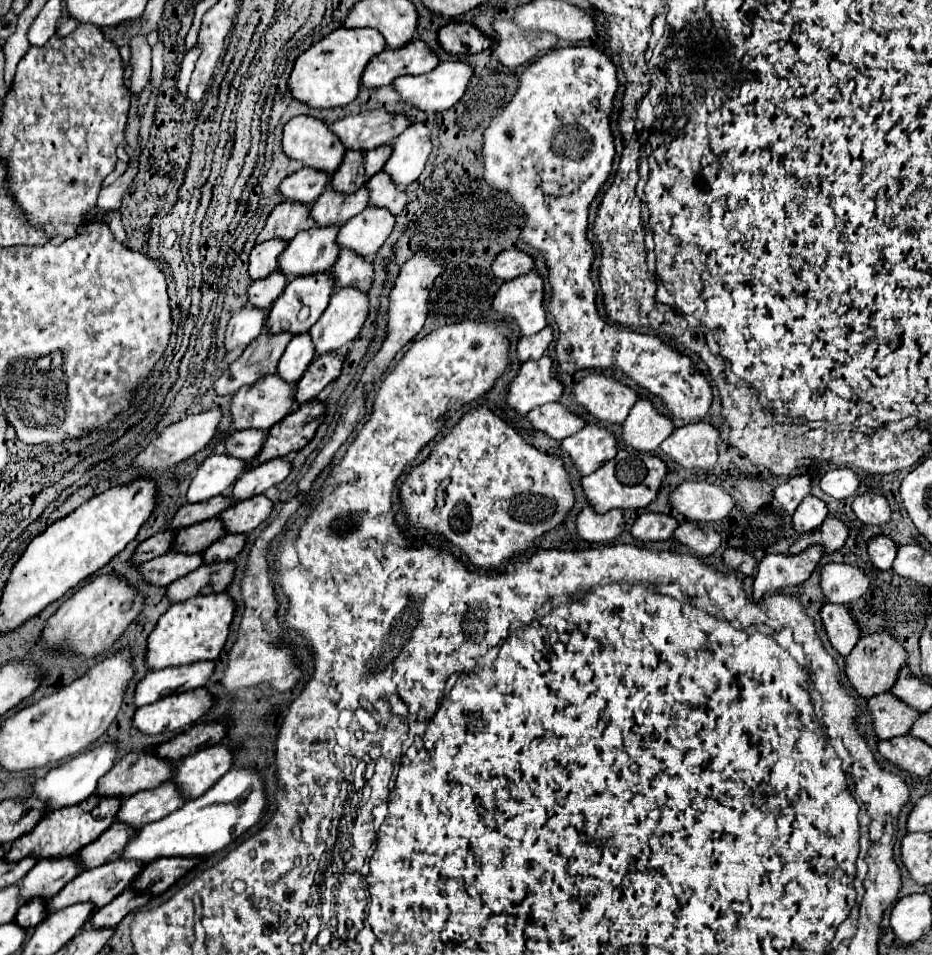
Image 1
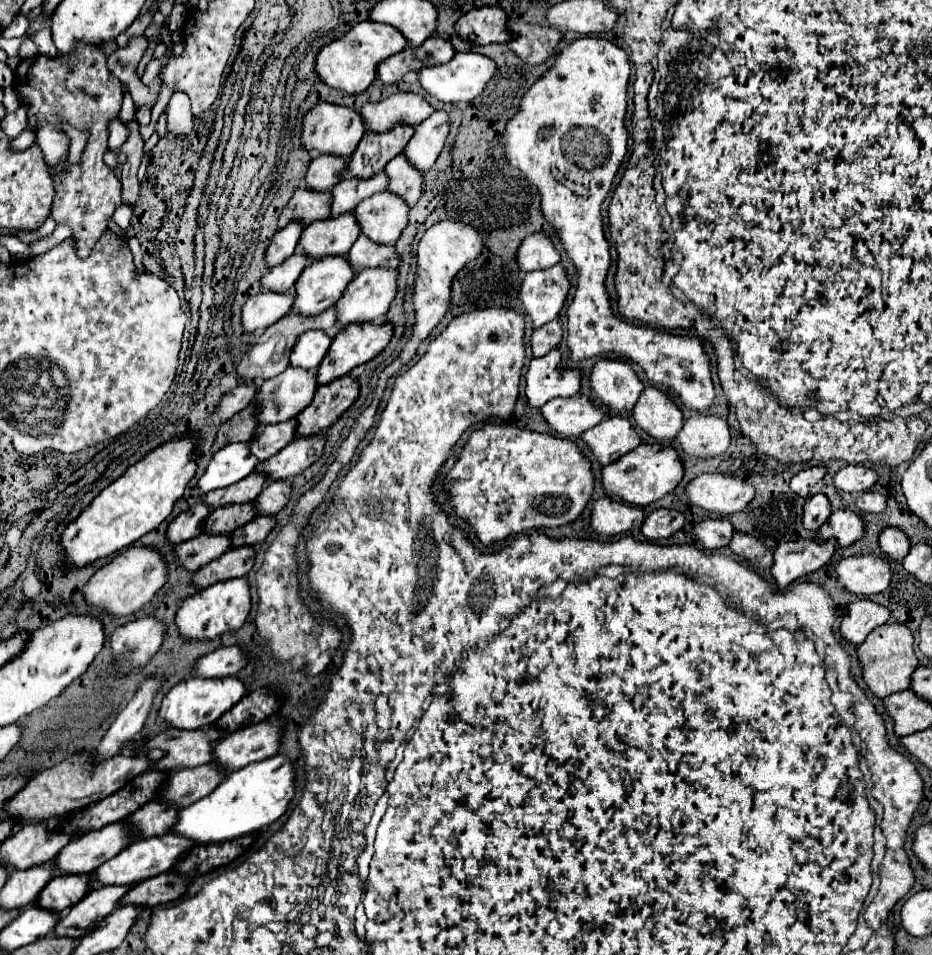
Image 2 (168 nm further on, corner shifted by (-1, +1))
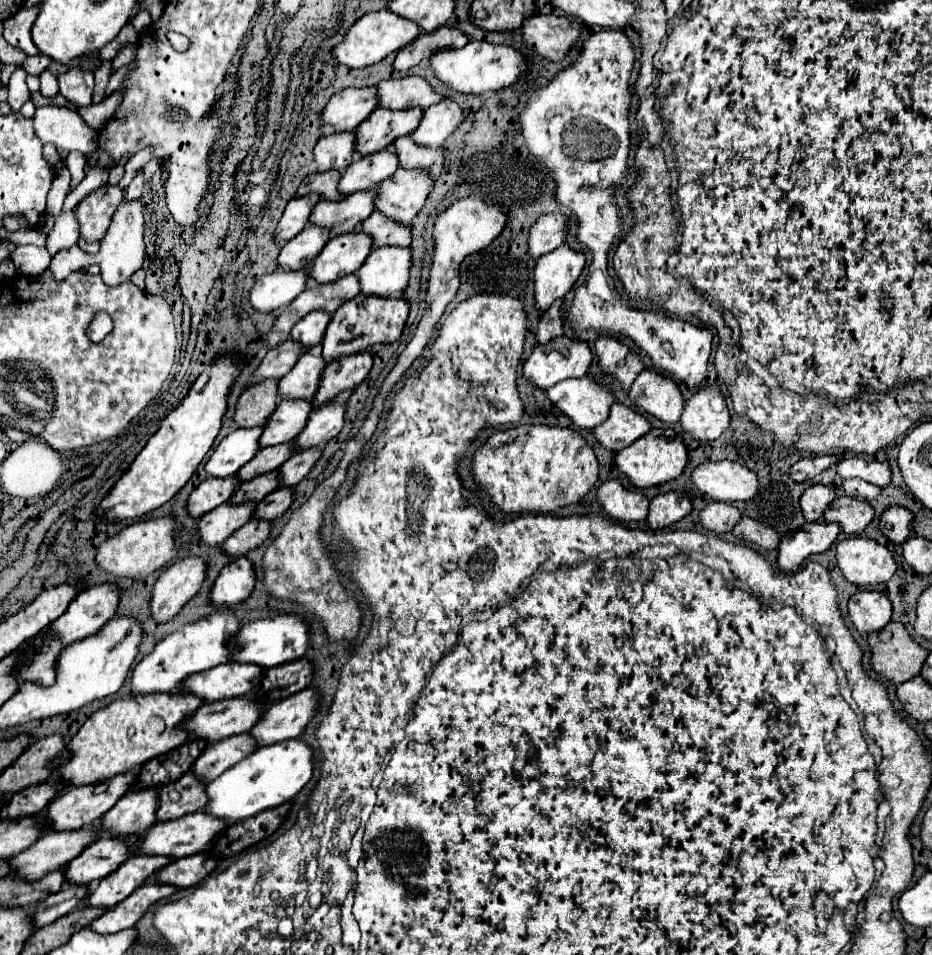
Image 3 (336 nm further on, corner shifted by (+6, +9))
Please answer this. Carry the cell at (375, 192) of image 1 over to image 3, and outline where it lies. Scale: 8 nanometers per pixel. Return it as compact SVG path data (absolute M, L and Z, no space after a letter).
M399 137L389 145L389 151L397 155L401 169L427 171L433 179L437 179L443 169L443 151L421 147L411 141L411 137Z

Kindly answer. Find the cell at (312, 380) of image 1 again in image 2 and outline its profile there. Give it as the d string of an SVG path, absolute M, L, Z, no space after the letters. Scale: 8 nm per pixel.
M364 323L364 325L348 325L348 329L340 329L338 335L334 337L332 345L330 345L330 351L326 353L326 357L322 359L320 367L318 367L318 383L320 385L326 385L342 375L348 375L354 367L374 359L376 355L380 355L390 339L394 335L394 327L392 323L382 323L382 325L376 325L376 323Z

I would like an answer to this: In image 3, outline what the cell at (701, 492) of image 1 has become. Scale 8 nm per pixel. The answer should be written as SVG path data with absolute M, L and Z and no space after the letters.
M733 461L703 463L693 469L691 481L703 495L723 503L747 501L759 487L755 473Z

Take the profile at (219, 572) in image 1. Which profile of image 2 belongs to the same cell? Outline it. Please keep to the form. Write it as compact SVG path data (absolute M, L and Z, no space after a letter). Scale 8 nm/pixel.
M254 545L248 547L230 547L222 557L210 561L206 567L194 573L194 585L204 589L224 579L244 577L256 561L256 549Z

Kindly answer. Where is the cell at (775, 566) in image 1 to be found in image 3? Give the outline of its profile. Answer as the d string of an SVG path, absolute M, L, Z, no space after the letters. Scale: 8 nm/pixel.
M805 523L805 531L783 535L779 541L777 565L783 573L797 571L809 555L823 553L839 535L837 523Z

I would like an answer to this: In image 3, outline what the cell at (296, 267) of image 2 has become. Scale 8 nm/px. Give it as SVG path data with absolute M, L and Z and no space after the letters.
M307 225L279 251L279 259L277 259L279 267L289 271L305 271L307 265L325 247L327 239L329 239L329 233L325 233L323 229L317 229L315 225Z

